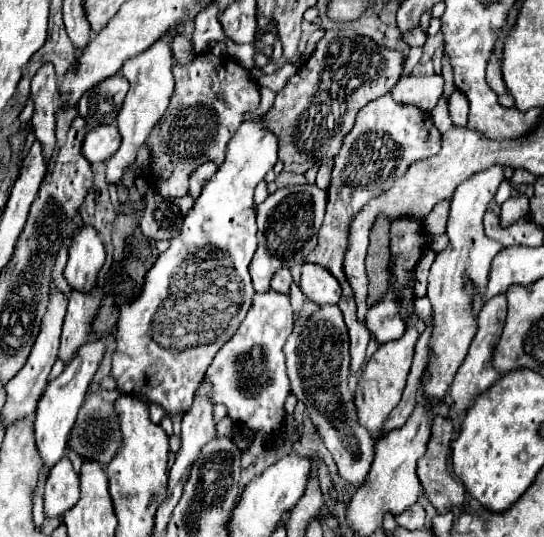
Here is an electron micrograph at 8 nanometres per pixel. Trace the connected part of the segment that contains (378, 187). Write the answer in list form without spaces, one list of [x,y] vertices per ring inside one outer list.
[[[390,93],[370,101],[364,109],[360,109],[358,117],[356,117],[356,125],[354,129],[346,135],[346,141],[340,149],[340,153],[334,157],[334,167],[332,167],[332,185],[328,189],[328,205],[326,205],[326,215],[324,215],[324,223],[318,231],[318,245],[314,251],[310,251],[306,255],[306,263],[318,263],[320,267],[328,269],[338,283],[342,285],[342,297],[338,301],[340,311],[344,313],[344,321],[348,325],[348,335],[350,335],[350,371],[356,373],[360,371],[360,367],[364,365],[366,359],[366,345],[370,341],[370,333],[366,333],[366,325],[358,323],[356,319],[356,303],[354,303],[354,293],[350,289],[350,283],[344,277],[344,269],[342,269],[342,253],[346,249],[346,229],[354,217],[354,213],[358,213],[358,209],[362,209],[364,201],[370,201],[370,197],[376,197],[378,193],[384,193],[396,179],[400,179],[408,167],[420,159],[428,159],[434,157],[440,151],[440,133],[432,123],[430,113],[418,109],[416,105],[408,105],[408,103],[396,103],[392,99]]]

